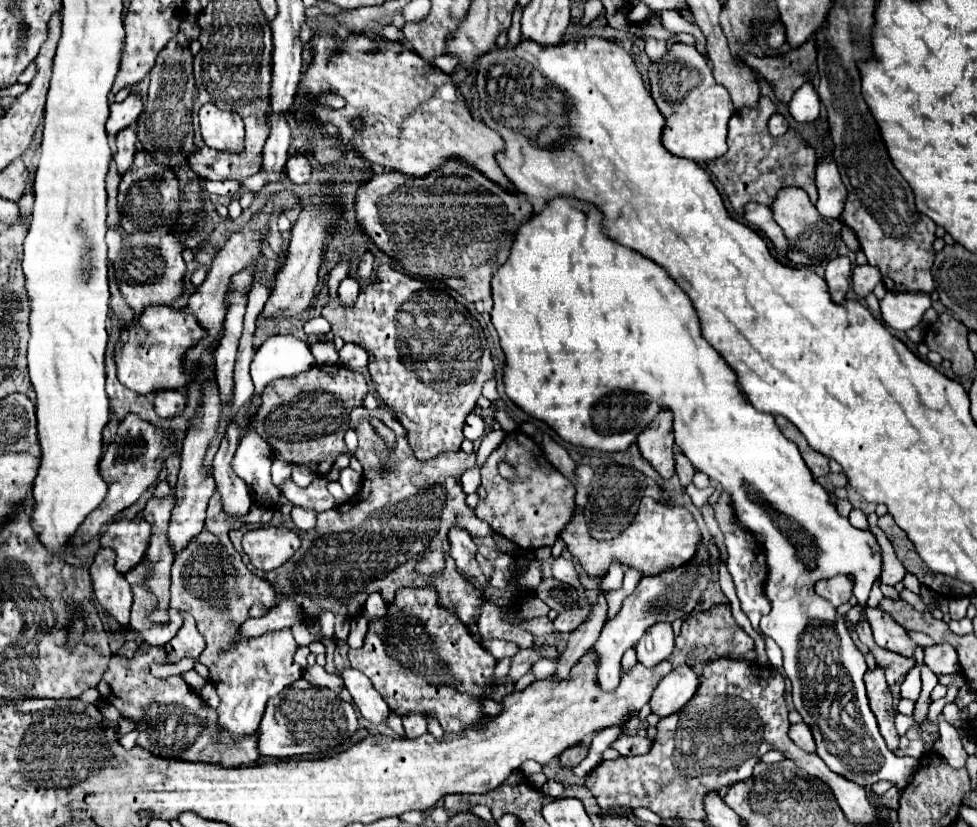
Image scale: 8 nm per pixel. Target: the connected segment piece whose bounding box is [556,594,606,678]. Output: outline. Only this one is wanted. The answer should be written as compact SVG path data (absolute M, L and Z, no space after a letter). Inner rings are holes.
M600 594L598 604L590 612L588 620L578 630L570 632L570 636L568 636L568 648L562 654L558 670L556 670L558 678L566 678L570 668L582 656L582 652L586 652L586 650L590 650L594 646L594 642L598 640L598 634L600 634L600 630L604 626L604 620L606 620L606 600L604 600L604 594Z

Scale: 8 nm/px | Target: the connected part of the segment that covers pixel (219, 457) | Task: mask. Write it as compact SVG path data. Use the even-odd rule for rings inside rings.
M234 416L228 422L226 434L224 434L220 448L218 448L214 462L212 462L212 466L214 466L212 474L216 480L216 490L222 496L222 506L230 514L246 514L250 504L252 504L252 496L250 496L248 486L232 470L232 458L238 450L240 436L242 436L242 430L240 430L240 424Z

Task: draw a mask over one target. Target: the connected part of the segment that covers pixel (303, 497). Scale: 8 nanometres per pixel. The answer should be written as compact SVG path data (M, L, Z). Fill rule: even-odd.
M316 476L308 488L298 488L292 480L282 486L282 494L304 510L314 510L316 514L328 510L328 480L324 476Z

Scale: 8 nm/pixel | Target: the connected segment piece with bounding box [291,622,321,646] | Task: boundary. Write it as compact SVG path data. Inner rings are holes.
M298 622L291 627L292 634L299 646L309 646L314 641L321 641L321 638L316 635L312 635L307 627L306 623Z

